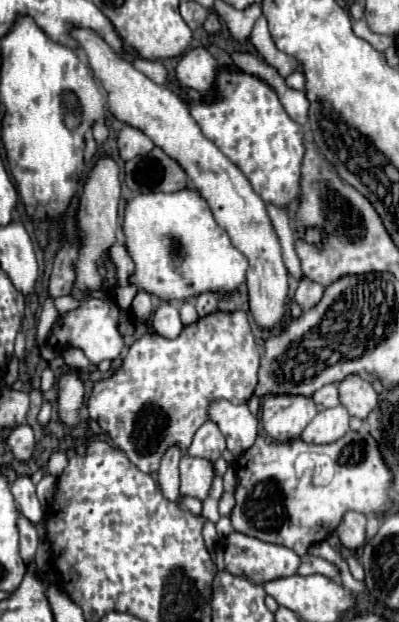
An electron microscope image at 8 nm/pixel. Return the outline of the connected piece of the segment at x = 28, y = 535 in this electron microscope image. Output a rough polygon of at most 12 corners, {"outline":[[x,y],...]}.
{"outline":[[26,517],[18,519],[20,555],[34,561],[40,537]]}

